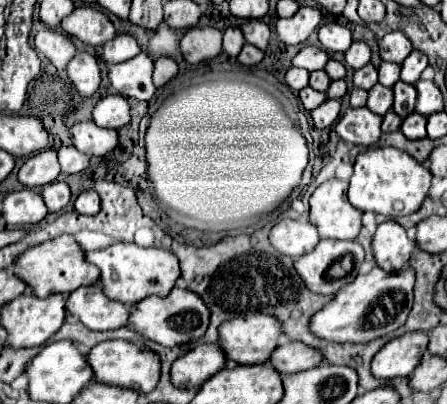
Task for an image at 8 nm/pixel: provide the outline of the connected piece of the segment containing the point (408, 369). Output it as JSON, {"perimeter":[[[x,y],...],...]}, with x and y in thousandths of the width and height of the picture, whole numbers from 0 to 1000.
{"perimeter":[[[911,822],[870,842],[834,886],[830,921],[843,936],[919,931],[955,866],[955,822]]]}

